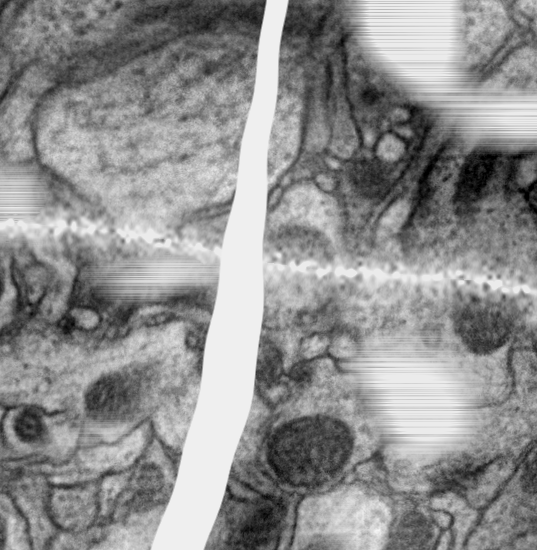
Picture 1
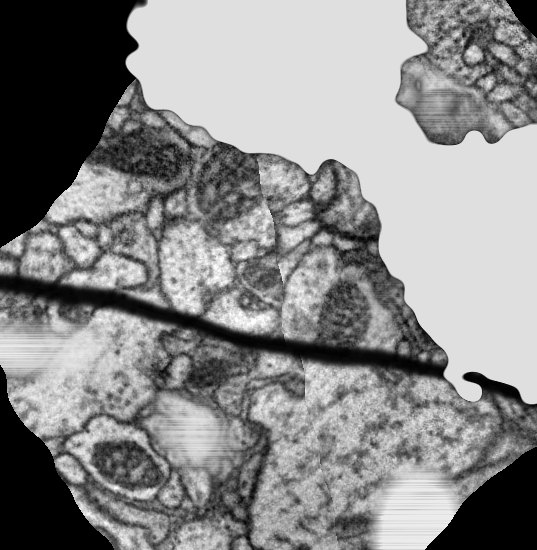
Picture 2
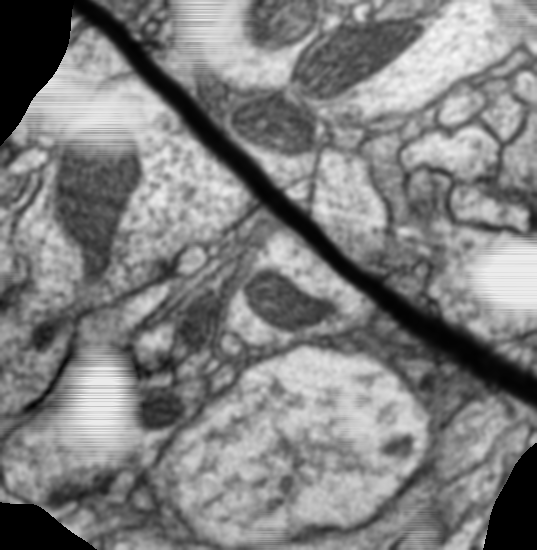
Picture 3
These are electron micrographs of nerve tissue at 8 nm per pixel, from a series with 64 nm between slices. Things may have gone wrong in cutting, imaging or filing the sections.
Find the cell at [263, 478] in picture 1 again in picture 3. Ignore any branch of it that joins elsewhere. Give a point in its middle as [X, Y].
[349, 137]

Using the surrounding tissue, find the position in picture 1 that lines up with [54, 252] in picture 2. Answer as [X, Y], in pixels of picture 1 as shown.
[85, 507]

